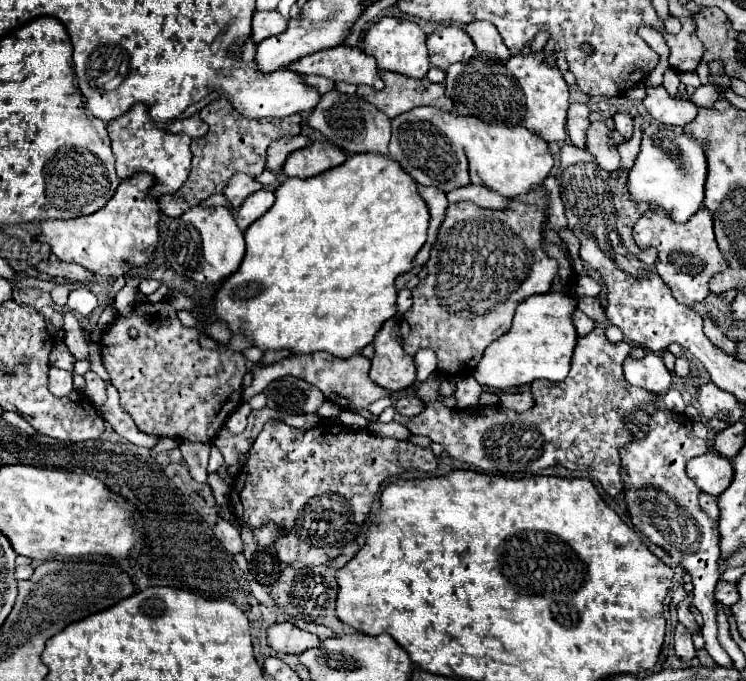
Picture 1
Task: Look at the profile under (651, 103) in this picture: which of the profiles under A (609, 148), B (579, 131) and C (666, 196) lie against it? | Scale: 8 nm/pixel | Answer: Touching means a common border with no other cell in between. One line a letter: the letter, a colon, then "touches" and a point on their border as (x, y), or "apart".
A: apart
B: apart
C: touches (663, 124)

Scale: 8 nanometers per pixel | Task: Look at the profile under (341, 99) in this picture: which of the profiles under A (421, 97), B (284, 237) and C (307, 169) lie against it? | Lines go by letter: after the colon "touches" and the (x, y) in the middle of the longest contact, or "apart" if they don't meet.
A: touches (380, 109)
B: touches (369, 151)
C: touches (338, 146)

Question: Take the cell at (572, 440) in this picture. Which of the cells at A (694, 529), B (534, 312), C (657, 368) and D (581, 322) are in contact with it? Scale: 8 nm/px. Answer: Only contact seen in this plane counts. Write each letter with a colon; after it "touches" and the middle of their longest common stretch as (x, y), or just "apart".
A: touches (619, 465)
B: touches (566, 375)
C: touches (631, 383)
D: touches (589, 332)

